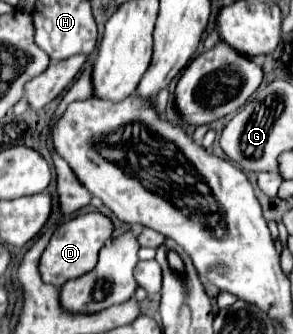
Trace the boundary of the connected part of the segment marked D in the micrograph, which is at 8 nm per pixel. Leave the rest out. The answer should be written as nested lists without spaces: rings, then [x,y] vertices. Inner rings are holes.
[[[98,211],[80,213],[80,215],[72,217],[68,223],[60,225],[54,231],[54,235],[52,235],[46,251],[42,253],[42,259],[40,259],[42,279],[46,283],[50,283],[50,285],[62,287],[66,281],[76,279],[78,275],[84,275],[86,271],[90,271],[96,265],[98,251],[112,237],[112,231],[114,231],[114,223],[106,215],[102,215]]]

